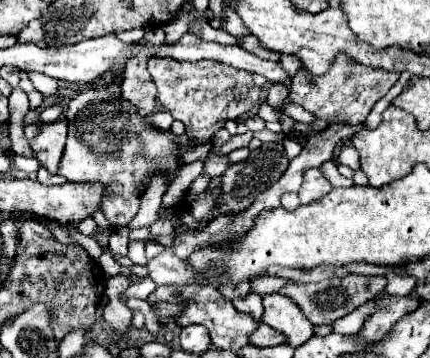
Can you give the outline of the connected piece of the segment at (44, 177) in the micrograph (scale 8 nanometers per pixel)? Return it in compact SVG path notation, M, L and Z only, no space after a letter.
M41 166L39 172L37 172L37 180L39 180L41 184L47 184L47 186L53 186L53 184L65 184L65 182L67 182L65 176L53 176L53 174L49 174L43 166Z

